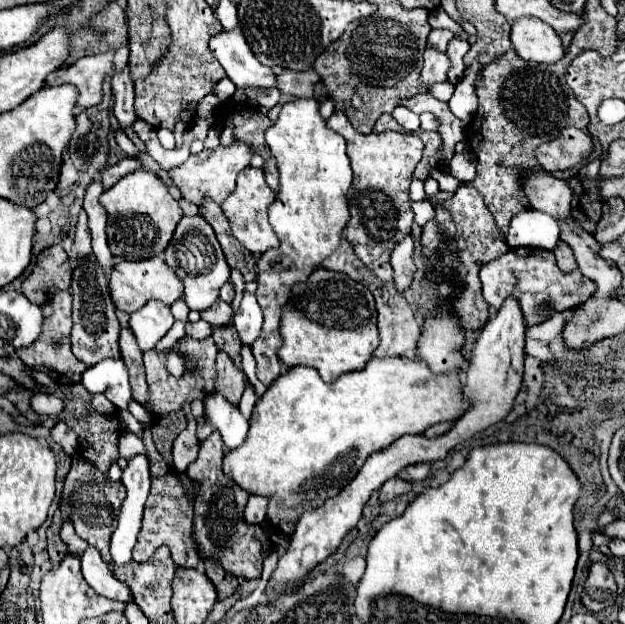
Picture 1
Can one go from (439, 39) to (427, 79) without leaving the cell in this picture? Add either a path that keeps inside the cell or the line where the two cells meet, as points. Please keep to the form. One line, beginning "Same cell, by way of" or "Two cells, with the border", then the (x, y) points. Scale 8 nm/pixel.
Two cells, with the border (428, 44), (432, 45), (432, 48), (435, 48), (437, 51), (445, 52)

